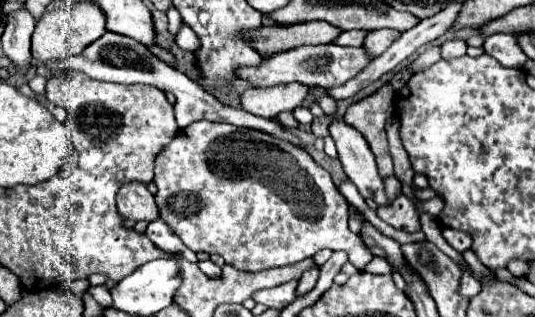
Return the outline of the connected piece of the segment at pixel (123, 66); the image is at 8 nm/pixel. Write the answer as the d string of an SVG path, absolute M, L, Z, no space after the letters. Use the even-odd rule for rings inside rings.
M106 31L98 41L94 41L94 45L88 45L82 55L72 57L70 61L54 61L54 69L74 69L74 71L82 71L92 79L100 79L100 81L112 81L112 83L142 83L142 85L152 85L158 87L162 91L170 91L176 97L174 103L174 115L176 115L176 123L180 129L188 127L194 121L206 119L206 121L220 121L220 123L230 123L236 127L246 127L246 129L258 129L262 133L268 133L272 137L284 139L288 143L292 143L294 147L304 149L304 143L300 141L300 137L296 137L294 133L290 133L286 127L282 127L276 119L264 119L264 117L256 117L252 113L246 113L244 109L234 109L234 107L226 107L222 105L216 97L212 97L210 93L206 93L198 83L194 83L192 79L188 79L184 73L180 73L178 69L166 65L164 61L160 61L158 57L154 57L144 45L140 45L138 41L124 37L124 35L116 35Z

